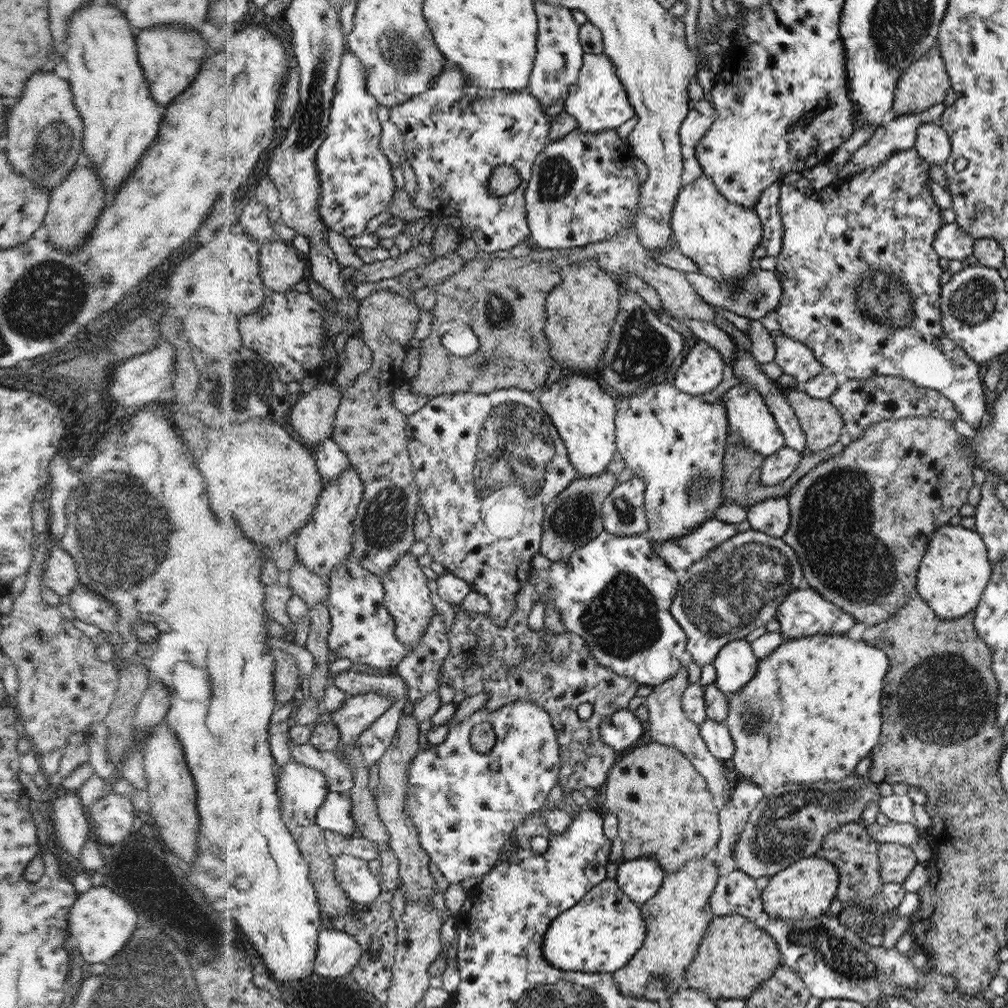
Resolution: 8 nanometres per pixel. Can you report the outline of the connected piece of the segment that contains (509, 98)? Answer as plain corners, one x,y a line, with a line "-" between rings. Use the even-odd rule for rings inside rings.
451,70
444,72
438,78
435,87
430,89
424,94
415,96
410,102
395,106
391,111
391,119
398,124
398,126
404,131
406,137
406,150
409,156
409,160
418,176
419,188
416,196
412,197
414,200
413,205
418,209
427,210
430,212
430,216
438,217
458,217
462,220
462,228
470,229
472,235
472,241
474,241
478,246
480,251
487,253
495,253
502,250
511,250
512,247
516,247
518,243
530,238
530,230
527,222
527,214
525,210
525,192
528,187
528,181
530,180
530,170
532,168
532,163
534,162
535,156
538,156
542,150
547,146
549,130
551,127
552,118
546,115
546,108
543,108
541,104
537,101
537,97
533,96
533,93
529,92
528,88
522,88
521,90
498,90
492,88
480,88
475,86
475,84
470,84
469,78
467,78
466,73
458,72
458,70
-
500,164
510,164
518,170
522,182
520,186
506,194
506,196
492,196
488,194
488,178
492,174
492,170

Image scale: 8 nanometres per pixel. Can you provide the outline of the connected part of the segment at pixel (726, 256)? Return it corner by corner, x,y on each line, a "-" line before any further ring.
704,173
678,193
673,208
675,246
692,259
698,271
714,280
731,280
754,274
754,251
764,239
764,226
755,210
743,208
718,192
717,185

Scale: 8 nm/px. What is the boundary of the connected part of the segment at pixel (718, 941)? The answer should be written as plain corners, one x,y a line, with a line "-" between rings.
742,915
715,916
712,924
706,929
704,939
699,944
698,954
685,970
685,977
693,989
707,993
711,998
744,999
752,995
754,989
761,986
782,963
780,946
774,937
764,929
756,927
753,920

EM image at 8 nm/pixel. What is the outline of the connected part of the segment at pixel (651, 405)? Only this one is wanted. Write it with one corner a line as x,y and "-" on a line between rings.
667,381
633,397
619,398
616,416
618,452
625,466
645,481
645,508
649,521
646,534
650,540
662,542
685,535
705,520
715,518
715,512
728,504
723,496
724,456
729,441
727,416
721,398
716,403
706,403

